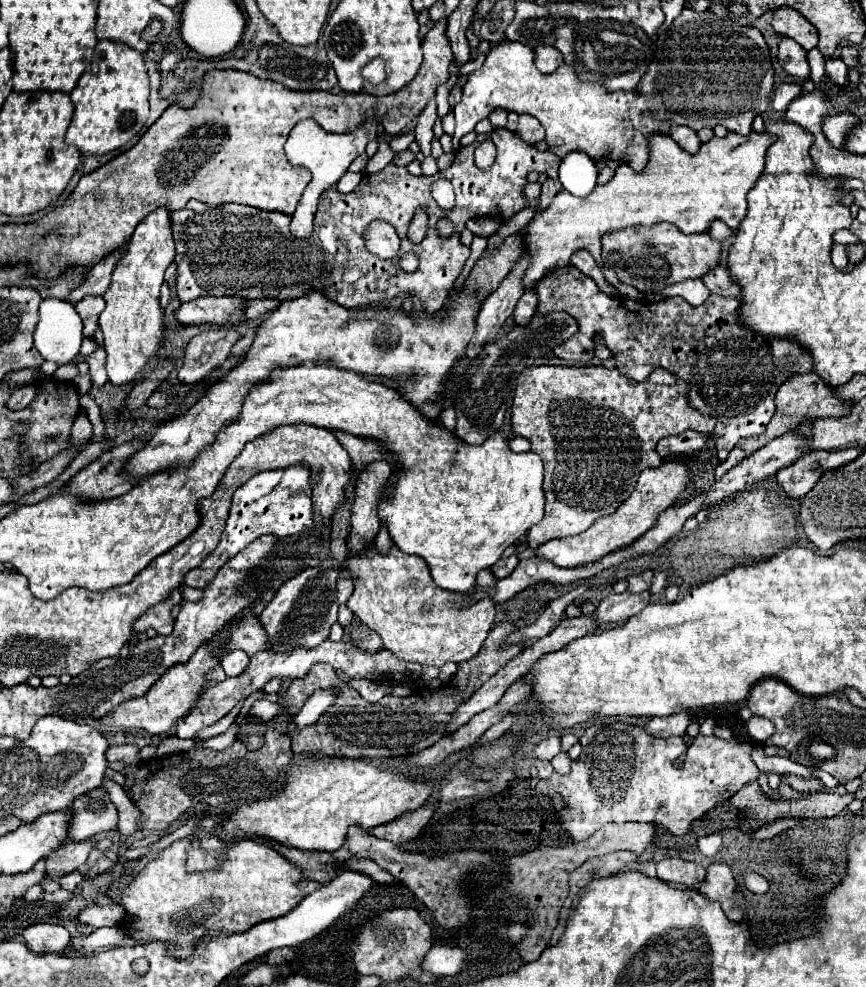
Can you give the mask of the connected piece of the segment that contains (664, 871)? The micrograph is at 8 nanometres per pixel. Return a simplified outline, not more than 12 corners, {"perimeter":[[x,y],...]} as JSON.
{"perimeter":[[681,858],[657,862],[657,878],[697,888],[695,864]]}

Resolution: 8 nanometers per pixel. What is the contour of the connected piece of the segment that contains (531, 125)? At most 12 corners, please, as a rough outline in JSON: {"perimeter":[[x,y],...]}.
{"perimeter":[[529,114],[519,116],[517,136],[527,144],[545,140],[543,126]]}

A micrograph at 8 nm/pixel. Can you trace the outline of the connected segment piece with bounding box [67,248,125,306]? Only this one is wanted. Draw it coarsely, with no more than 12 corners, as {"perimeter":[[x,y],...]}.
{"perimeter":[[125,248],[93,264],[67,302],[101,296],[111,284],[111,272]]}

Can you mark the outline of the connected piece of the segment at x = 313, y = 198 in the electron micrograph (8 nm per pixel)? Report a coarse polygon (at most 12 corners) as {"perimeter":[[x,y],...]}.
{"perimeter":[[315,120],[295,124],[285,144],[291,166],[311,172],[291,234],[307,238],[319,196],[377,138],[369,120],[349,134]]}

